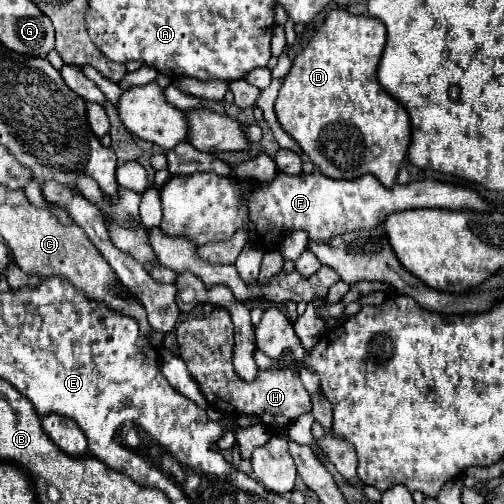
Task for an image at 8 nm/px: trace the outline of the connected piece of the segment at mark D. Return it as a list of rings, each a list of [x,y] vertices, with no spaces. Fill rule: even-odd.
[[[348,10],[328,12],[324,24],[310,38],[308,46],[294,58],[286,74],[278,100],[276,116],[280,126],[300,144],[302,152],[328,178],[354,180],[362,174],[372,174],[382,186],[392,188],[404,156],[410,146],[410,118],[402,104],[398,104],[378,82],[376,70],[386,46],[386,26],[372,16],[356,16]]]

